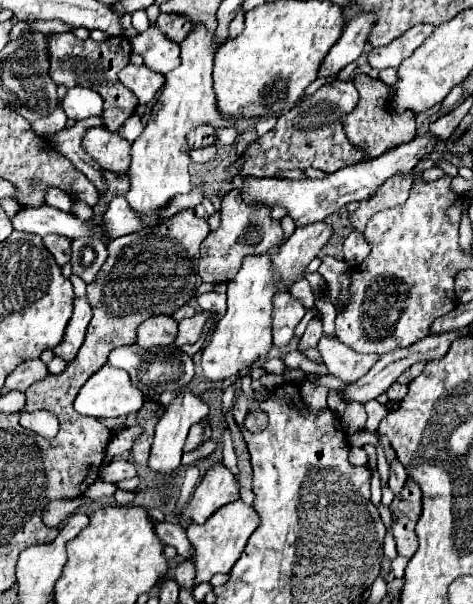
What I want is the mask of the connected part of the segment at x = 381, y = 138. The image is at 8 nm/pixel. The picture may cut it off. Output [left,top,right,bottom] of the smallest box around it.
[346,74,416,160]

